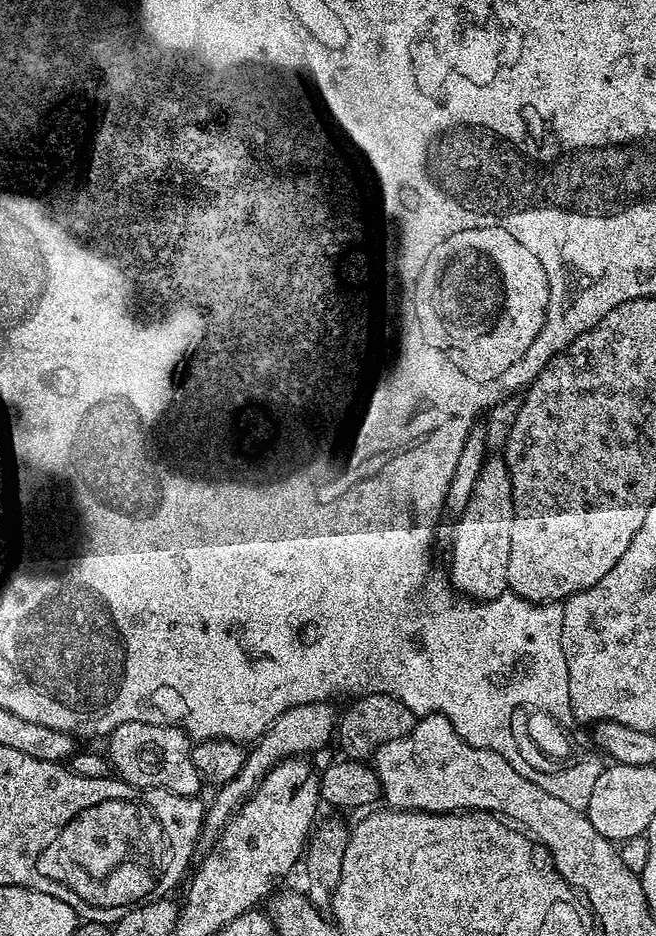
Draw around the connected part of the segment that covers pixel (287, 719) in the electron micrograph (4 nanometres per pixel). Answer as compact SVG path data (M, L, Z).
M319 700L310 702L302 706L294 706L286 710L277 720L265 730L263 736L251 745L250 751L244 757L242 770L230 782L219 785L216 797L213 798L212 804L207 805L204 814L204 826L202 836L205 841L215 841L223 832L229 820L236 815L236 811L248 801L249 796L256 791L256 787L266 778L266 774L274 765L280 764L283 760L289 758L300 758L303 752L308 754L315 753L316 749L325 747L328 740L333 739L334 733L338 728L338 712L332 709L331 703Z

